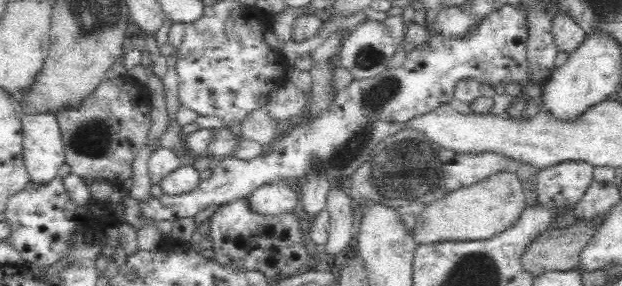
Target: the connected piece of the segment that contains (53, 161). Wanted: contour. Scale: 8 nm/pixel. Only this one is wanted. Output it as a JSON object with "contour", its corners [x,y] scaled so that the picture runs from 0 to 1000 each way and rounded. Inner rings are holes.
{"contour":[[[37,399],[35,552],[48,636],[72,643],[92,615],[105,570],[105,507],[88,399]]]}

